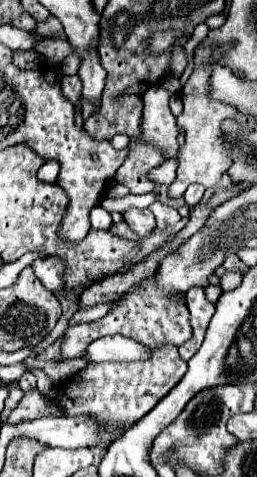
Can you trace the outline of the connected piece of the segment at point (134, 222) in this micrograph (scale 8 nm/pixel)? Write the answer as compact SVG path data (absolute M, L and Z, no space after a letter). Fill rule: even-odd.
M130 208L130 210L126 210L126 212L124 212L124 222L132 228L132 232L134 232L138 238L150 236L150 234L154 232L154 228L156 228L154 214L152 214L148 208L144 208L144 210L140 210L140 208Z

